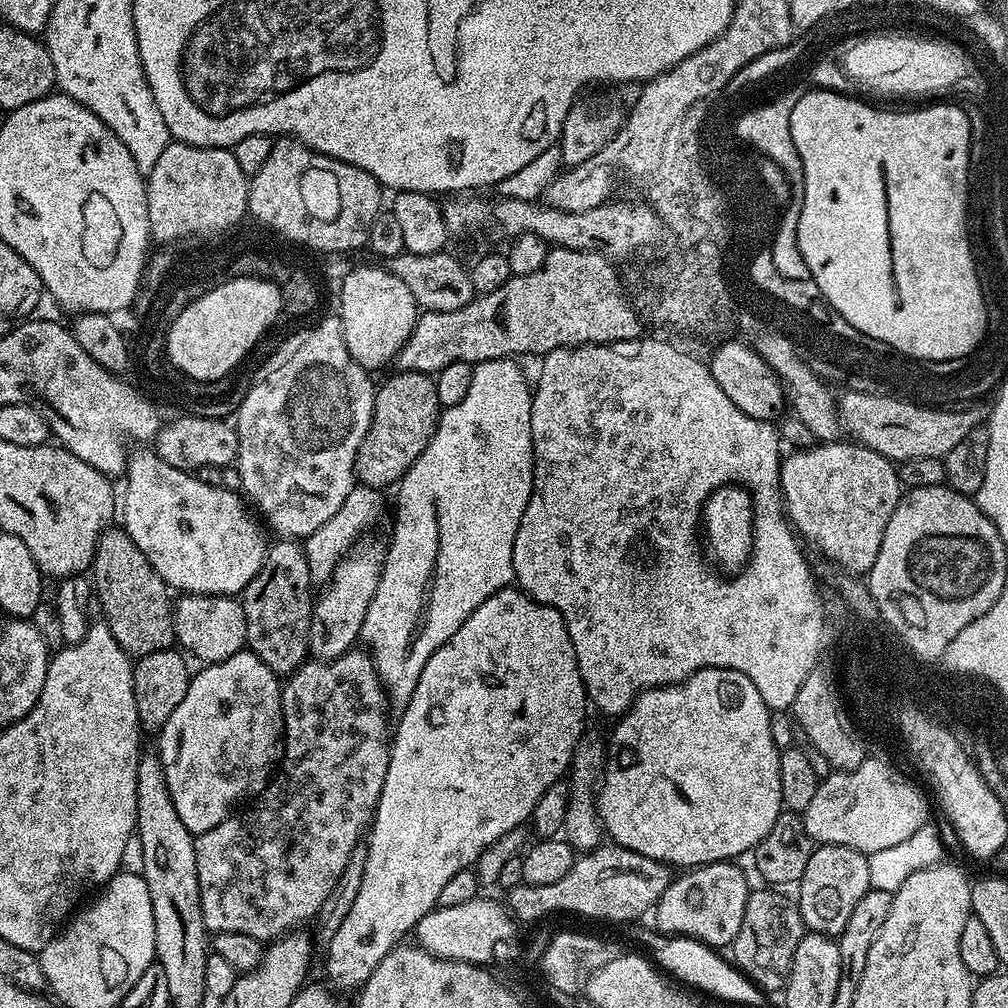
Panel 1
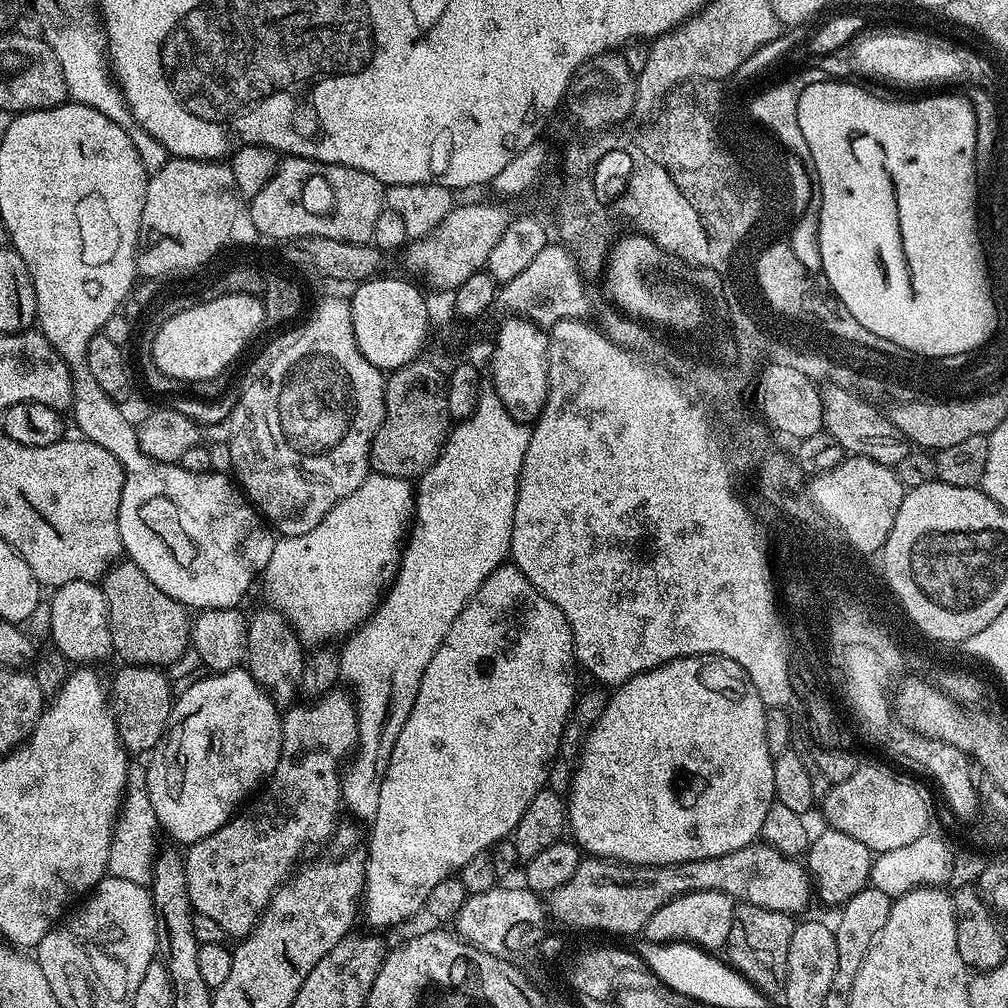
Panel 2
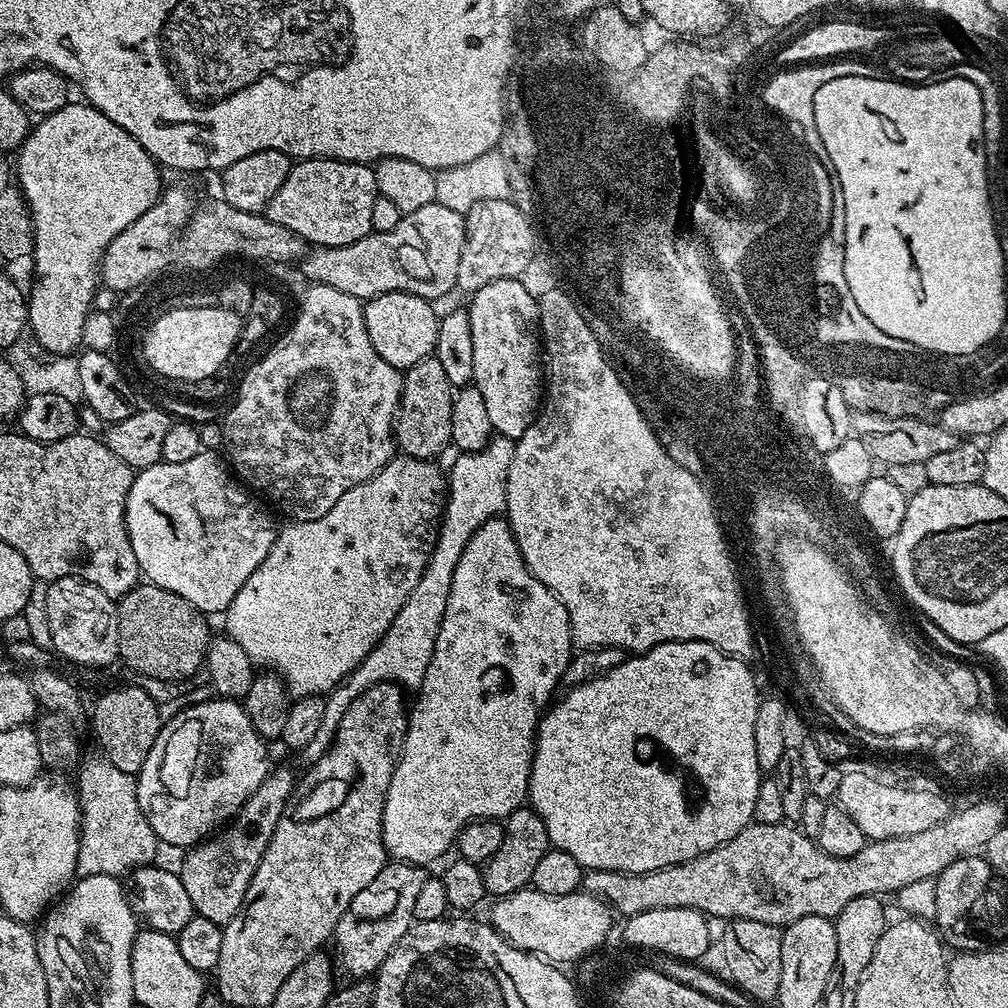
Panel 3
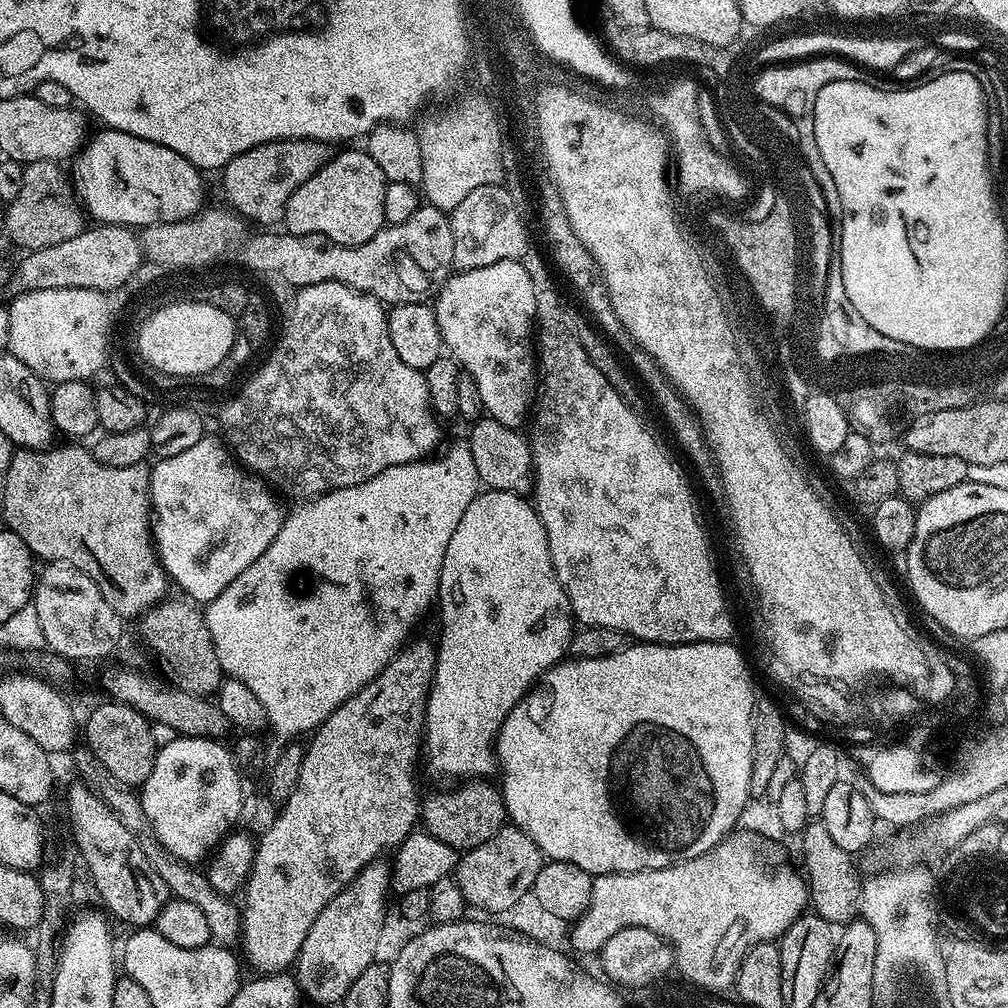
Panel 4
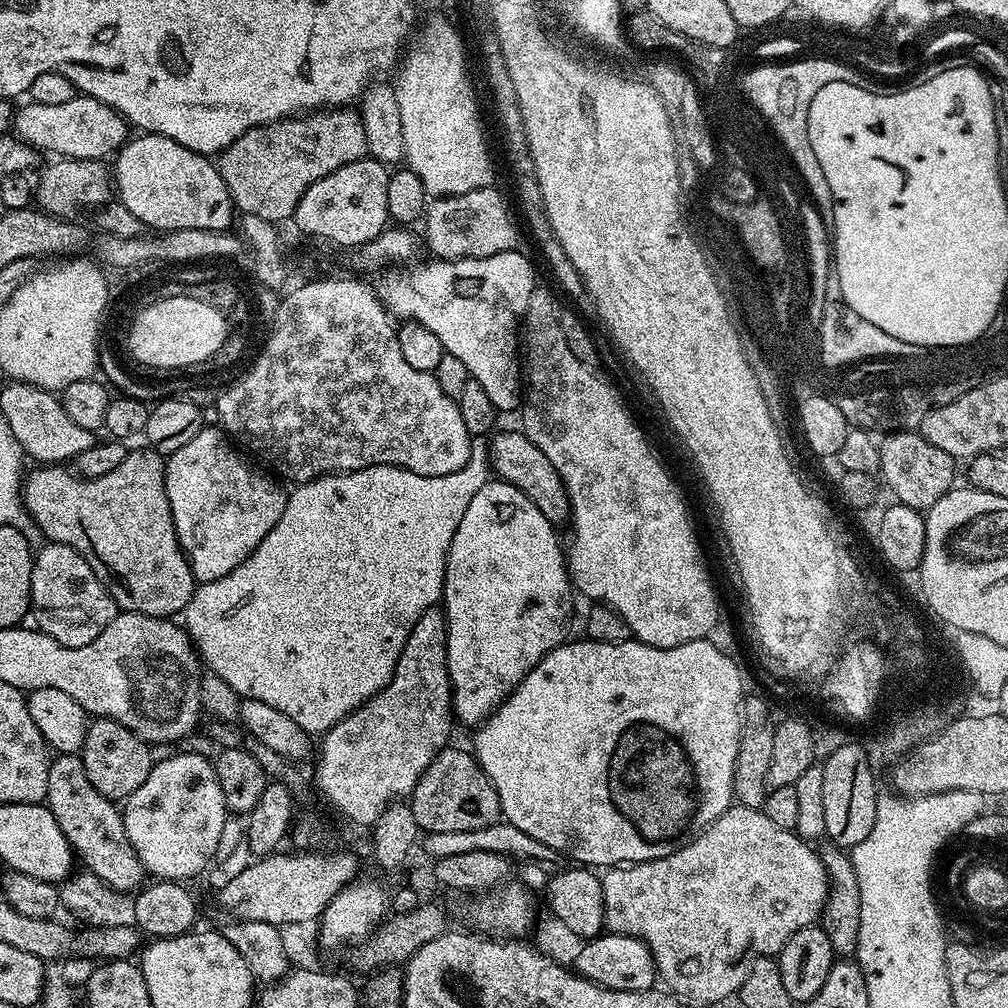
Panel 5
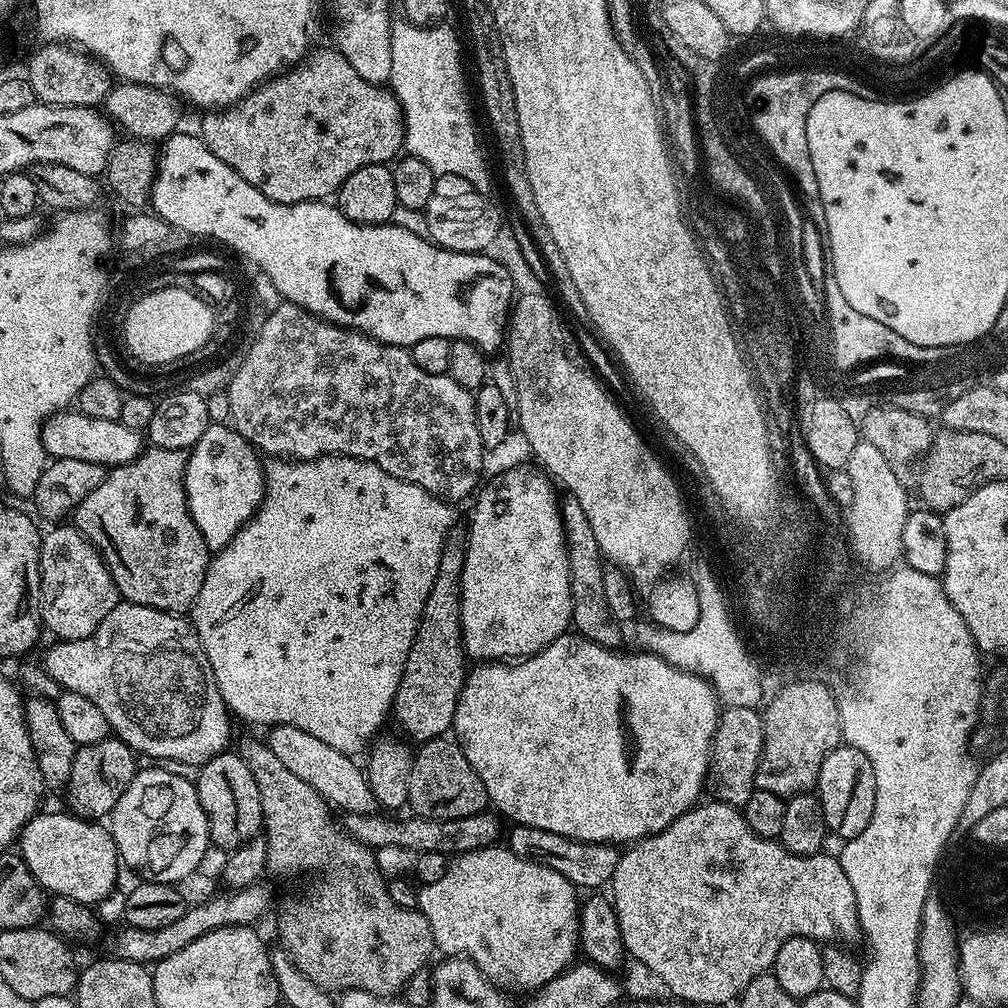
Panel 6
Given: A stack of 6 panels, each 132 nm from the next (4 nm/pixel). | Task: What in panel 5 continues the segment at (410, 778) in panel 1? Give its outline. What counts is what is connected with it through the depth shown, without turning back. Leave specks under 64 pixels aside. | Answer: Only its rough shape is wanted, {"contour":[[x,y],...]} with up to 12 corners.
{"contour":[[502,479],[442,597],[452,711],[483,724],[565,643],[557,529]]}

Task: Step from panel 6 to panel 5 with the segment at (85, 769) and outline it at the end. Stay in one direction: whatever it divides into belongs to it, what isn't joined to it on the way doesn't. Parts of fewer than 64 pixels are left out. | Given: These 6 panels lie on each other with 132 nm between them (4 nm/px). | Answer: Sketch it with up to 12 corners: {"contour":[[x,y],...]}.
{"contour":[[96,718],[78,755],[94,790],[123,802],[154,763],[147,740]]}

